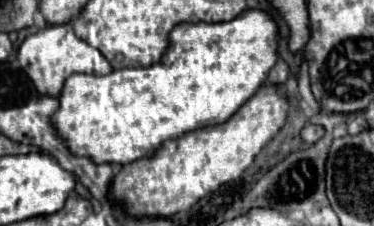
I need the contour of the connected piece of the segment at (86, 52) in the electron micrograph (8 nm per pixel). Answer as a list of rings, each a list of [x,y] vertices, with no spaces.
[[[69,23],[67,25],[49,25],[45,29],[37,31],[35,35],[29,35],[21,43],[21,47],[17,51],[17,59],[19,59],[21,67],[23,67],[23,71],[33,81],[33,85],[37,87],[37,91],[41,95],[49,95],[49,97],[59,97],[65,79],[69,75],[73,75],[73,73],[107,75],[107,73],[113,71],[113,67],[101,55],[101,51],[97,51],[89,43],[85,43],[85,41],[75,37],[75,33],[73,33]]]

